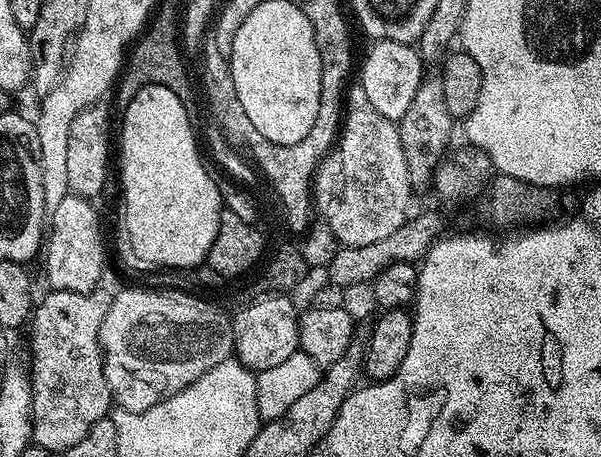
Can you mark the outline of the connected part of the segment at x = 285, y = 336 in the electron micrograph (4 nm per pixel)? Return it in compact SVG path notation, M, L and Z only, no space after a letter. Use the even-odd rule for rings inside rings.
M287 295L261 297L252 300L239 314L234 314L231 326L235 332L234 356L256 374L269 367L278 367L289 355L300 352L299 314Z

